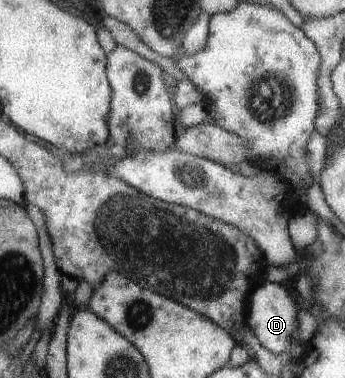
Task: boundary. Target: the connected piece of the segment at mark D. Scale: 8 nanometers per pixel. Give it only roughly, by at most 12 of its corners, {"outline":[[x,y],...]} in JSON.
{"outline":[[282,282],[249,294],[246,324],[274,354],[300,360],[297,304]]}

